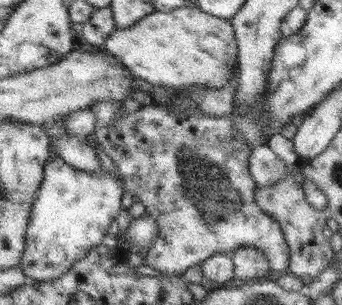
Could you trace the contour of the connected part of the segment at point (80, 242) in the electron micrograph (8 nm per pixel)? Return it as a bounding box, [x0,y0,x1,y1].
[20,155,128,281]

